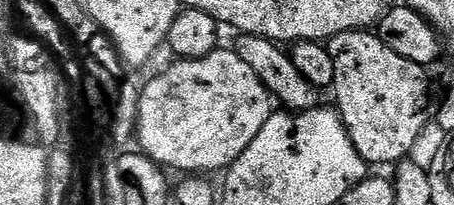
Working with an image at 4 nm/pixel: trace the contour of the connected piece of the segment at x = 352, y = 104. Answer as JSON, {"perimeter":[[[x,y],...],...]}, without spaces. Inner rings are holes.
{"perimeter":[[[373,31],[340,33],[328,42],[327,48],[335,63],[331,86],[332,92],[337,92],[335,108],[341,114],[341,121],[361,158],[373,167],[392,166],[398,161],[406,160],[425,129],[425,112],[429,109],[429,77],[425,74],[428,73],[426,66],[411,63],[411,59],[403,59],[403,55],[395,55],[395,51],[391,51],[391,47],[387,47],[387,43],[383,43]]]}

